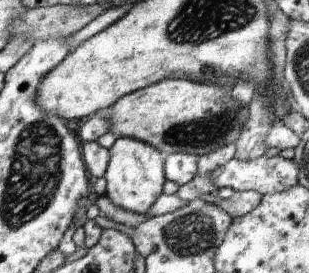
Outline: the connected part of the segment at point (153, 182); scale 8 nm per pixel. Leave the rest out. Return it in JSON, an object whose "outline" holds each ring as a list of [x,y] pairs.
{"outline":[[[120,135],[109,149],[109,154],[110,159],[103,175],[107,183],[104,194],[114,205],[136,213],[146,213],[162,195],[164,185],[164,161],[160,159],[158,149],[146,141]]]}

